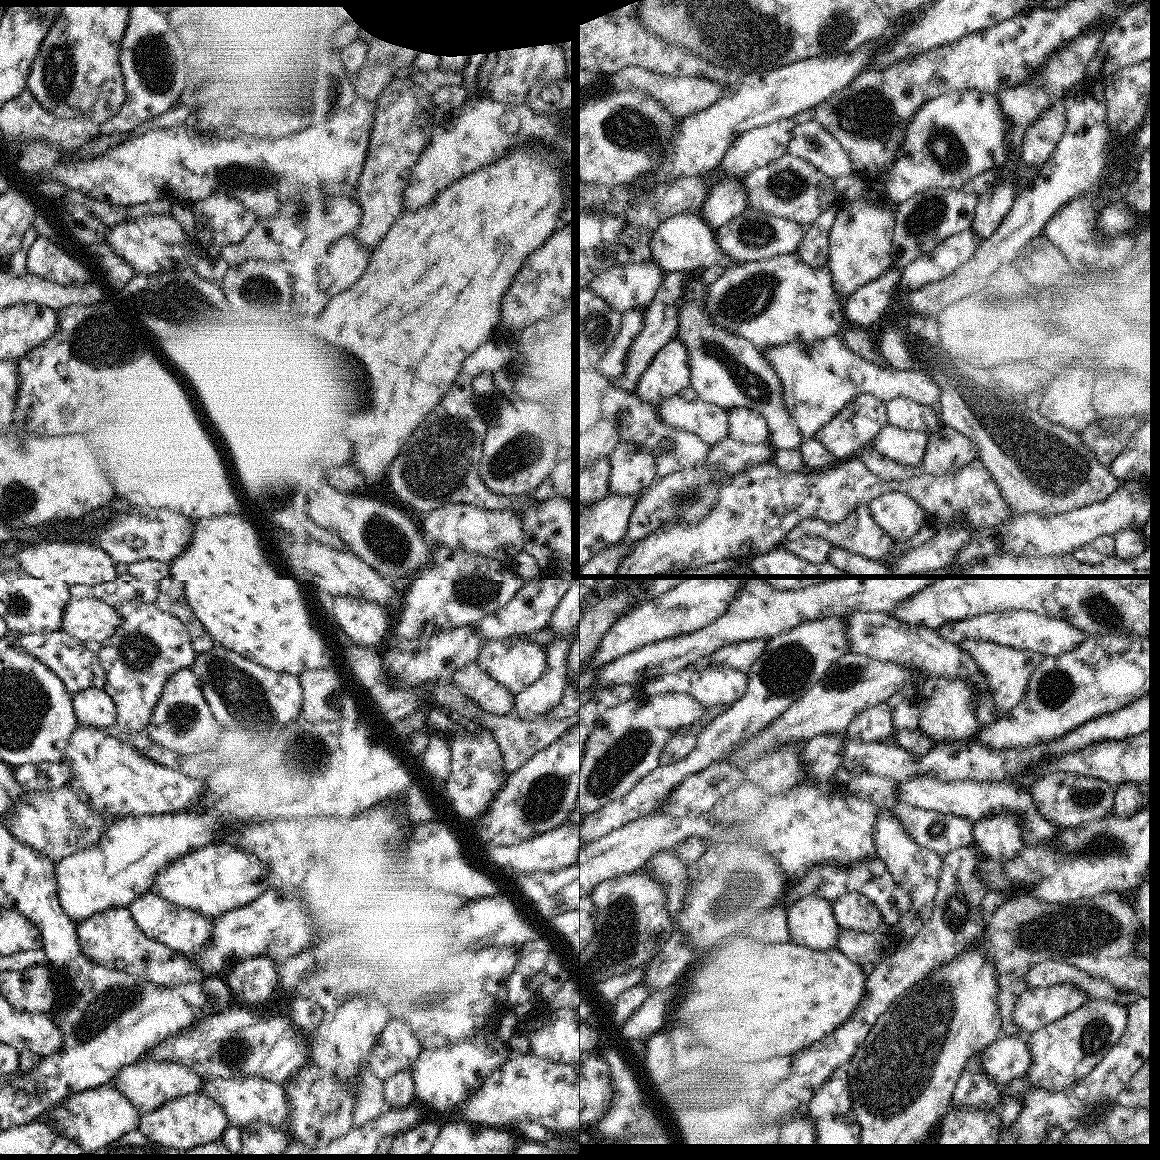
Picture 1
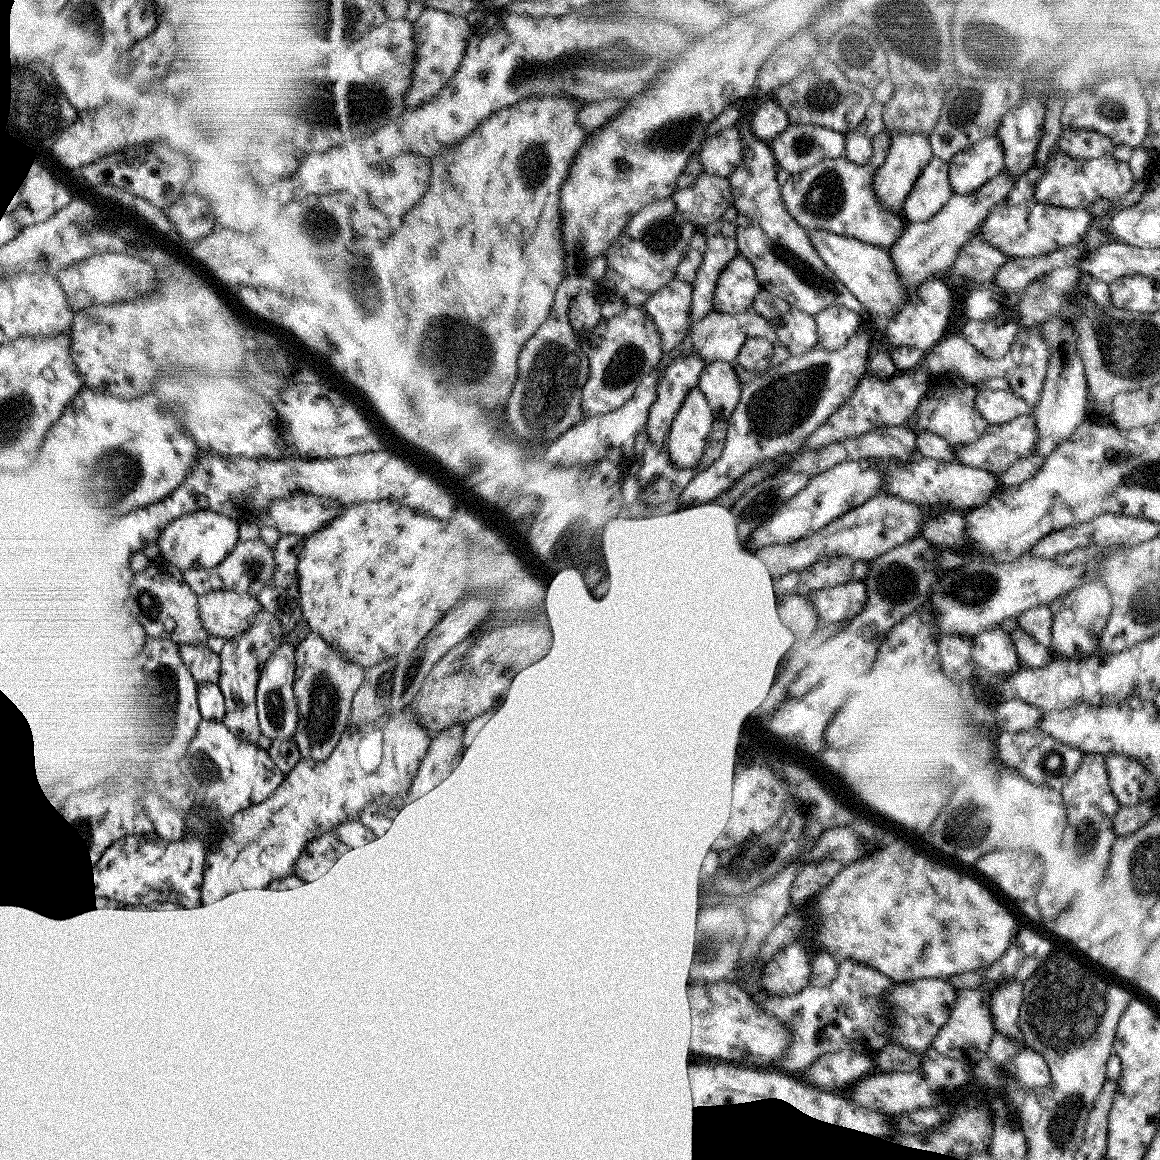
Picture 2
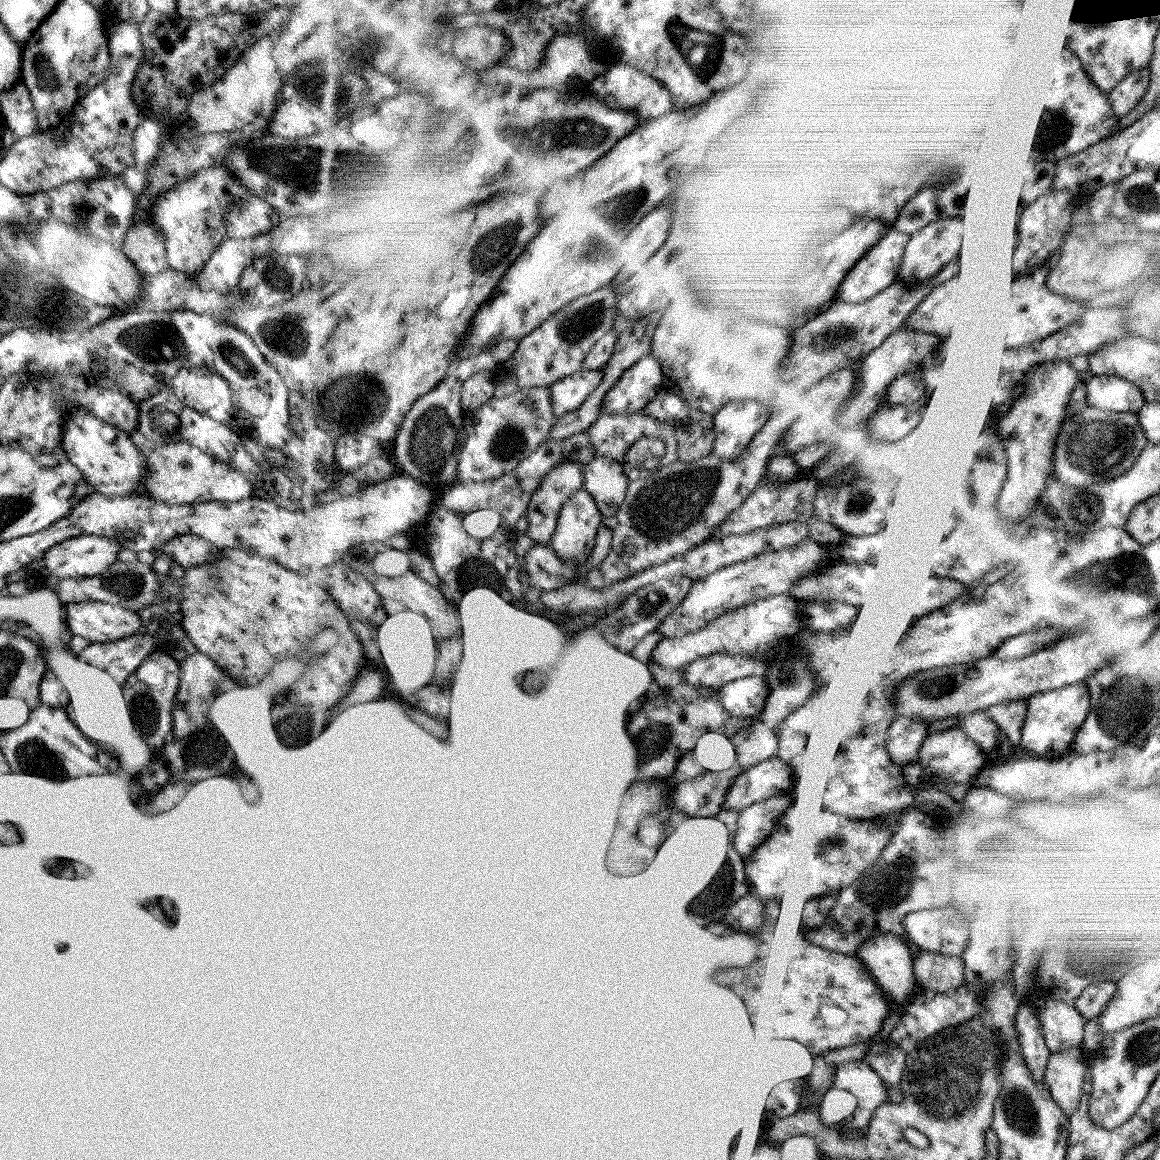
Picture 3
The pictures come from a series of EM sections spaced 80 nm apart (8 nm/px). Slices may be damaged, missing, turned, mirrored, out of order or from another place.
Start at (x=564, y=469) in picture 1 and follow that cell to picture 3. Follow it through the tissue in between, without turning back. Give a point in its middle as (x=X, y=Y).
(x=544, y=515)

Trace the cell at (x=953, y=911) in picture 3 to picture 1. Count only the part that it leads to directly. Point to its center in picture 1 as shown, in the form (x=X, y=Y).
(x=855, y=912)

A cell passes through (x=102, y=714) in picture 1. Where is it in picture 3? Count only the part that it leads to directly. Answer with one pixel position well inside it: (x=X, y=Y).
(x=54, y=687)

